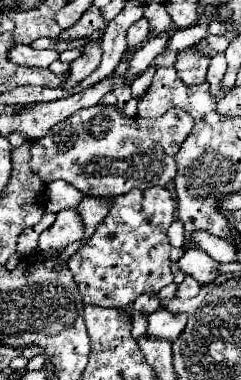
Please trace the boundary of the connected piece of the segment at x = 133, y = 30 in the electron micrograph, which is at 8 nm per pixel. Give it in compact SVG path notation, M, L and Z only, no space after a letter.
M142 17L142 19L138 19L130 29L128 29L128 47L138 47L138 45L142 45L146 39L148 39L148 35L150 35L150 23Z

